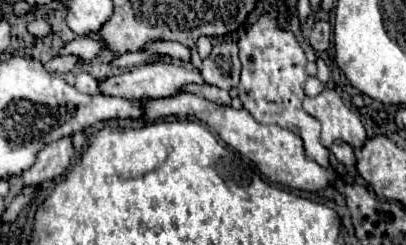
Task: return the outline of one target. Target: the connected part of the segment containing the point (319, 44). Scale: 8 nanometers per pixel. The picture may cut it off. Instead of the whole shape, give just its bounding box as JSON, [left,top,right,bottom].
[310,20,330,52]

